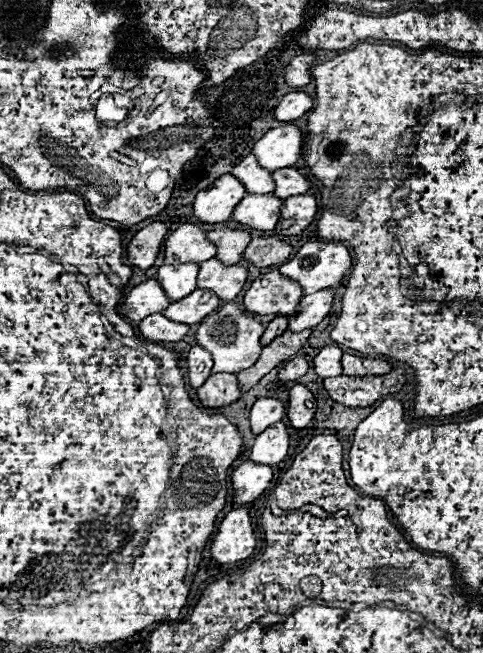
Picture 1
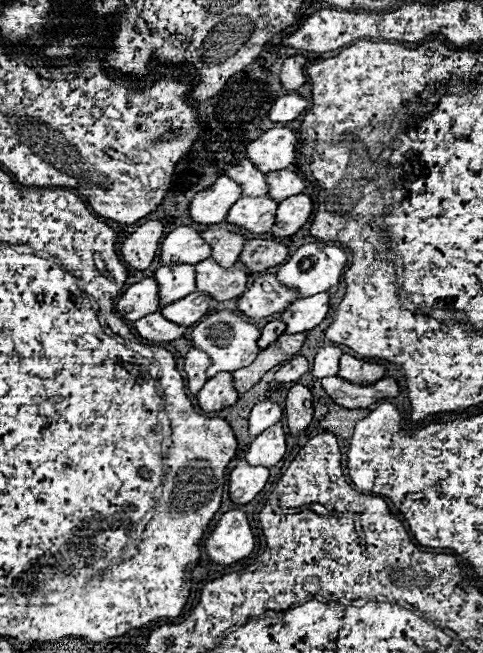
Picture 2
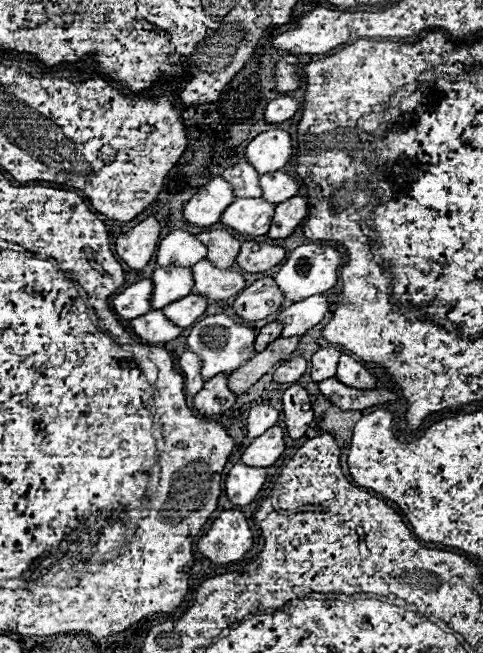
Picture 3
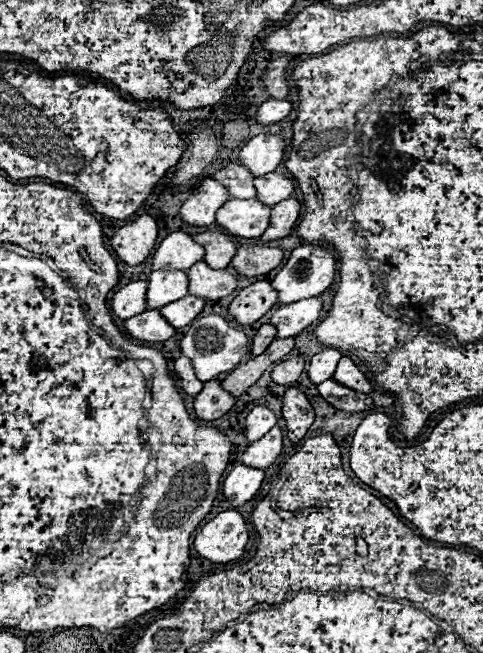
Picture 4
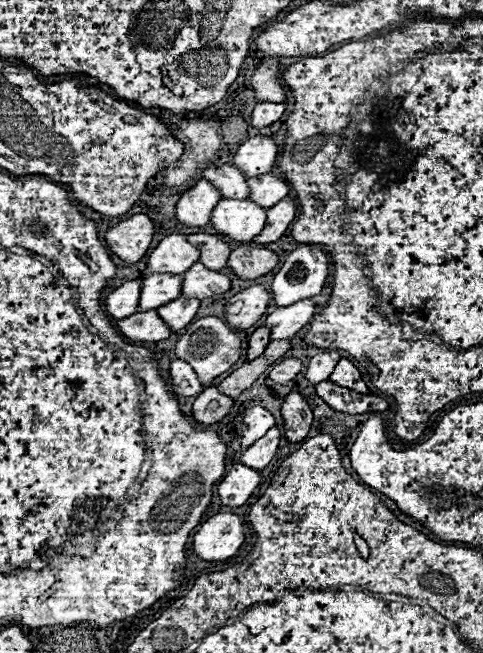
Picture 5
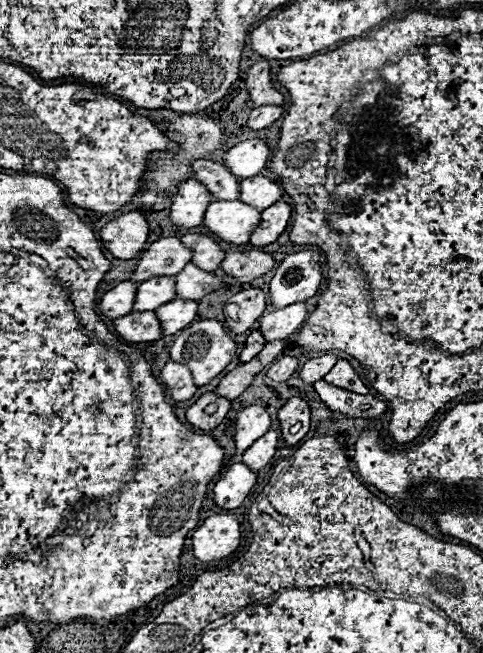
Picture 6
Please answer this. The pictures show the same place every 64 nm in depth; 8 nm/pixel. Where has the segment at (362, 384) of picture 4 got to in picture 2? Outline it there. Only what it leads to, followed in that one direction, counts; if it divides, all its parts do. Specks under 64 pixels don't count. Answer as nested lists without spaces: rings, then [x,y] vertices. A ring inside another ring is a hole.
[[[344,354],[340,358],[340,372],[338,372],[338,376],[348,380],[348,382],[354,382],[354,384],[372,384],[374,380],[384,378],[384,374],[386,374],[386,368],[382,364],[366,362],[366,360],[354,358],[350,354]]]

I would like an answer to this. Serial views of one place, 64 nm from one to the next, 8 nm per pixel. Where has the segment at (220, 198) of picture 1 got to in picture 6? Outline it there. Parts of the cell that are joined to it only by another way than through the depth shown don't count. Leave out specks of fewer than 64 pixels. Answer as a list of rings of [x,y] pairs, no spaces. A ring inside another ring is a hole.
[[[190,178],[180,184],[180,190],[174,196],[170,218],[174,224],[184,228],[200,226],[204,222],[204,212],[208,210],[208,204],[212,204],[212,200],[214,198],[208,188],[202,182]]]

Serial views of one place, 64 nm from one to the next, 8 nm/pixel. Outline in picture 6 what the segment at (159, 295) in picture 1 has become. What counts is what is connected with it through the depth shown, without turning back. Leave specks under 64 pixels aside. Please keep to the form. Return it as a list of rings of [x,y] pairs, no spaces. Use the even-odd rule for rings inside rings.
[[[120,282],[102,296],[98,310],[104,316],[116,320],[126,312],[134,310],[134,300],[136,300],[136,282]]]

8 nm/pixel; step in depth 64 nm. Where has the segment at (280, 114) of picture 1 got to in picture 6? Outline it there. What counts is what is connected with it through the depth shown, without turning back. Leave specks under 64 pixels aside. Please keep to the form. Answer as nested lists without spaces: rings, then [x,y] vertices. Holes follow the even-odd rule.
[[[272,104],[256,106],[256,108],[250,112],[248,128],[250,128],[250,130],[262,130],[262,128],[268,128],[268,126],[272,126],[272,124],[280,118],[282,112],[284,112],[282,106],[272,106]]]

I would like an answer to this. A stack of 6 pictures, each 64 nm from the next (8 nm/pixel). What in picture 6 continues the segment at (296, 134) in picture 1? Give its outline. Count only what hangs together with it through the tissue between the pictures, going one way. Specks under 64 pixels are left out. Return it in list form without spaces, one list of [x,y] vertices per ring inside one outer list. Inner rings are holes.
[[[250,138],[230,148],[222,164],[232,168],[232,174],[240,178],[248,178],[248,176],[258,176],[262,170],[266,170],[270,156],[272,150],[264,140]]]

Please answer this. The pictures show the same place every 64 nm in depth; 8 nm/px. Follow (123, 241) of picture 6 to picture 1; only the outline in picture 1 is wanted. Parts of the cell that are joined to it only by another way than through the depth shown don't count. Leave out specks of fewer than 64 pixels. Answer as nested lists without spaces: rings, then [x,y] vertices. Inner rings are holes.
[[[154,222],[142,228],[140,232],[136,232],[136,236],[128,244],[128,260],[142,270],[150,268],[166,236],[168,236],[168,228],[162,222]]]

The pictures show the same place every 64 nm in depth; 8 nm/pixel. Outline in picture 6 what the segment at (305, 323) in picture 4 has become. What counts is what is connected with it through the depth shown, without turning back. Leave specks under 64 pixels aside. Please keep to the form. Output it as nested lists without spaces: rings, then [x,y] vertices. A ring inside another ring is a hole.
[[[292,304],[280,310],[274,310],[270,314],[264,314],[260,320],[260,330],[268,342],[272,340],[284,340],[290,334],[294,334],[304,320],[308,320],[308,306],[302,304]]]

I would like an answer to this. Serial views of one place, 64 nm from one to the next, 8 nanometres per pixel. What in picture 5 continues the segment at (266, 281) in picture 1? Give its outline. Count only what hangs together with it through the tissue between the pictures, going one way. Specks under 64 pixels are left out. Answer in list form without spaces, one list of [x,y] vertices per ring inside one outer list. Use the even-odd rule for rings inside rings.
[[[254,284],[238,292],[228,300],[228,306],[226,306],[228,324],[236,330],[248,330],[256,320],[260,320],[270,300],[272,300],[272,294],[262,284]]]

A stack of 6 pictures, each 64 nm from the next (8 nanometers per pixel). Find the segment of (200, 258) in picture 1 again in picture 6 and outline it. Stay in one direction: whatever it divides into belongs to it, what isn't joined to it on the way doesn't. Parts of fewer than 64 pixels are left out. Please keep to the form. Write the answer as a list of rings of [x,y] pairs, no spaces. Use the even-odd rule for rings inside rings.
[[[178,236],[160,238],[148,250],[142,252],[140,264],[132,280],[140,282],[152,276],[174,276],[190,260],[192,260],[192,250],[186,248]]]

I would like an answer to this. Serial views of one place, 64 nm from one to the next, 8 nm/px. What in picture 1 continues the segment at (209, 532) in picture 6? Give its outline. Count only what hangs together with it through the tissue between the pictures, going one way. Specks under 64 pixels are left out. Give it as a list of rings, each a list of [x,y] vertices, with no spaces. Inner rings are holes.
[[[242,506],[228,512],[226,518],[220,522],[218,532],[210,544],[212,556],[220,564],[232,564],[250,558],[254,548],[256,548],[256,534],[252,530],[248,510]]]

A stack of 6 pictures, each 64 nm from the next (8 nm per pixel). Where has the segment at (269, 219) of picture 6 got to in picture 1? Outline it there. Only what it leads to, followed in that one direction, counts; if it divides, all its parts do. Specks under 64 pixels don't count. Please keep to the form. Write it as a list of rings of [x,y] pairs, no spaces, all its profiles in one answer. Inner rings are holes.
[[[310,194],[286,198],[280,222],[276,226],[276,232],[284,234],[284,236],[300,234],[308,224],[312,224],[312,220],[316,216],[316,210],[318,210],[316,198],[310,196]]]

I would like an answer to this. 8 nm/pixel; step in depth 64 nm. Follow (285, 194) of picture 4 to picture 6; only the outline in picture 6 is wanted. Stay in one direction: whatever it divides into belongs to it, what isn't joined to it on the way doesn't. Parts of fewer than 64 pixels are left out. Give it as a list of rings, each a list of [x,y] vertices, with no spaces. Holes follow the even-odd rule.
[[[254,176],[240,180],[240,200],[260,210],[272,206],[276,200],[282,198],[282,194],[284,188],[268,176]]]

